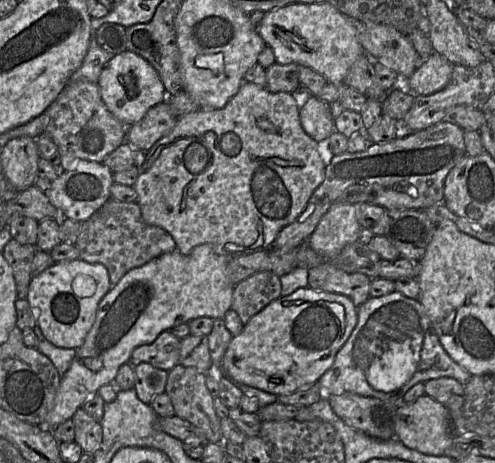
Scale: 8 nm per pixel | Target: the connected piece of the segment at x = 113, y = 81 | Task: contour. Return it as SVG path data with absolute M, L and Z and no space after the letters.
M129 50L116 54L107 63L101 71L97 85L107 109L126 127L139 122L152 107L168 99L163 82L155 68L144 58Z

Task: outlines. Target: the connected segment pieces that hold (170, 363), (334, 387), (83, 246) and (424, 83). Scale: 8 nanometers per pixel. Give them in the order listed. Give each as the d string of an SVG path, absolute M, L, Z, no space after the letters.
M164 331L151 344L135 348L128 364L135 366L149 363L156 368L170 371L180 365L180 345L181 339L170 331Z
M398 291L380 297L370 297L358 307L358 321L346 343L337 352L332 366L318 380L321 397L346 392L373 397L391 403L402 403L405 393L417 383L442 377L454 378L466 385L472 375L457 364L445 351L418 299L411 299Z
M110 197L87 220L79 223L79 234L75 242L79 259L104 265L112 286L129 270L176 250L176 243L166 230L143 220L137 202L121 202Z
M433 53L410 77L401 79L400 82L414 95L430 95L448 84L453 66L443 56Z

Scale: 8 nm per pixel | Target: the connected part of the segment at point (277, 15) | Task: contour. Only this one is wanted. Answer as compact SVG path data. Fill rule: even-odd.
M296 3L265 13L258 34L267 47L273 50L278 64L296 63L299 66L306 66L321 74L328 83L342 84L352 65L365 53L359 41L360 22L345 16L330 4Z

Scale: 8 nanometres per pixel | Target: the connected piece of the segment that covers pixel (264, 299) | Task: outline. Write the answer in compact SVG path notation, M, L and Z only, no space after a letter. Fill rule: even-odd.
M270 271L256 272L234 286L231 309L247 323L280 297L280 276Z

